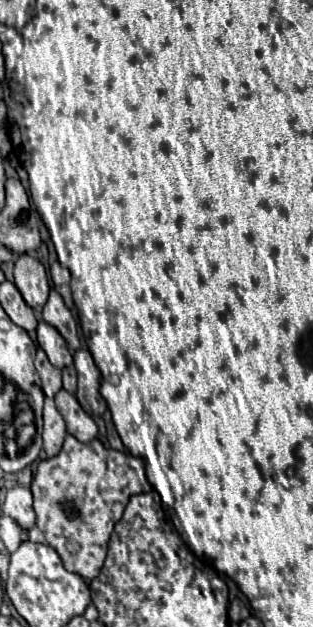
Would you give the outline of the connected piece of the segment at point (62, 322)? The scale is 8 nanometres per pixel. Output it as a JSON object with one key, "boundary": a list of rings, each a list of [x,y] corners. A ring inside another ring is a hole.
{"boundary":[[[51,291],[47,305],[43,307],[43,319],[53,325],[67,341],[71,351],[79,349],[79,335],[77,335],[77,323],[71,315],[71,311],[67,309],[67,305],[63,303],[61,295],[57,291]]]}

